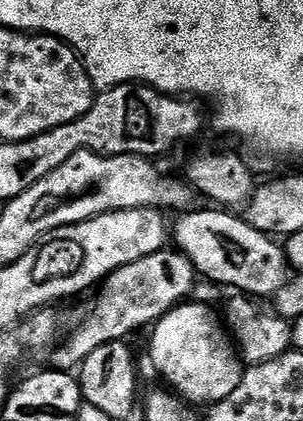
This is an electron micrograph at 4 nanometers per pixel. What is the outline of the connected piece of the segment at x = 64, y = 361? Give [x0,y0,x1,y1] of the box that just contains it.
[52,249,199,372]

